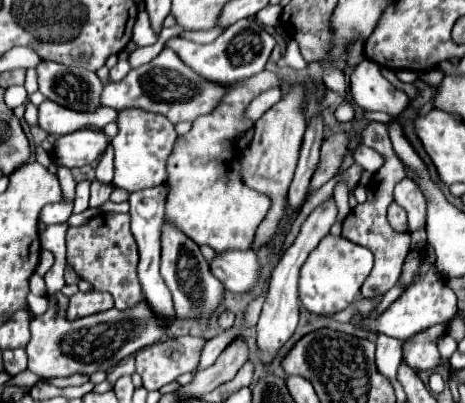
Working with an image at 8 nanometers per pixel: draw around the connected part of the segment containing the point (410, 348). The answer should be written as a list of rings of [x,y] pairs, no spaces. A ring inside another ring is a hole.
[[[434,325],[418,335],[414,339],[408,339],[410,343],[404,345],[404,361],[414,367],[416,371],[422,369],[434,369],[440,363],[440,353],[436,349],[436,339],[442,337],[446,331],[446,325]]]

